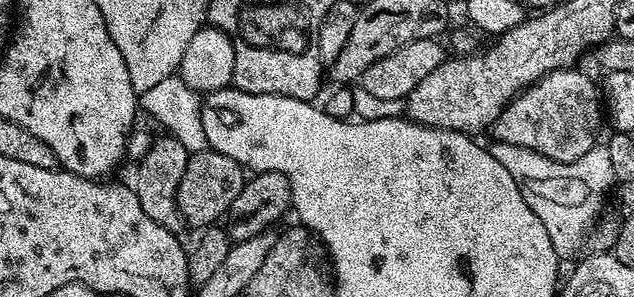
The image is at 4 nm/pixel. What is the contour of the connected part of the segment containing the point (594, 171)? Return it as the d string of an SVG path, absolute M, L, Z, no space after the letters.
M498 141L492 142L489 149L513 176L529 209L541 217L541 225L545 225L545 233L549 233L549 241L553 241L553 249L560 260L574 260L580 254L579 242L583 239L583 231L594 225L595 218L603 211L603 202L611 186L617 183L606 146L597 145L589 149L585 157L577 157L577 161L572 163L558 163L533 149Z

